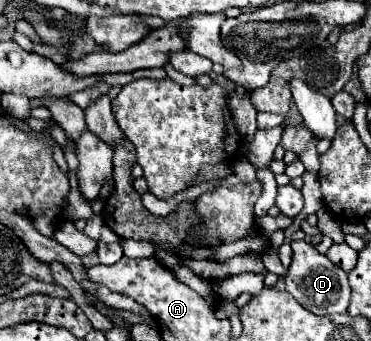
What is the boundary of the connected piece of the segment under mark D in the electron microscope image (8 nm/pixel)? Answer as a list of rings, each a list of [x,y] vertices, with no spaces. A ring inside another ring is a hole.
[[[304,240],[292,242],[292,252],[294,256],[286,274],[286,290],[298,300],[298,304],[302,304],[306,310],[318,316],[346,312],[350,302],[348,274],[340,270],[336,264],[332,264],[324,254],[320,254],[312,244]]]

